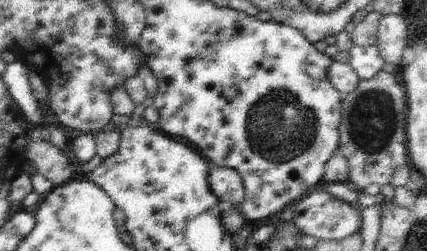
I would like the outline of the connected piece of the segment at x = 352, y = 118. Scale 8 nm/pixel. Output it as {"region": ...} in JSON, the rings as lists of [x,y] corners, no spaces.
{"region":[[[376,72],[370,80],[360,80],[358,86],[346,94],[340,102],[342,118],[338,126],[338,148],[336,154],[344,156],[348,166],[350,188],[362,192],[368,184],[384,186],[396,166],[410,164],[406,148],[406,90],[400,82],[398,72]]]}

